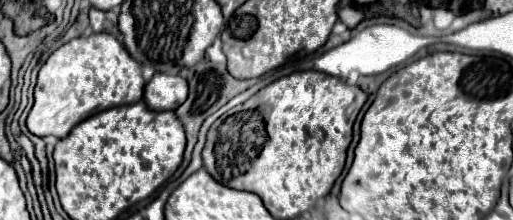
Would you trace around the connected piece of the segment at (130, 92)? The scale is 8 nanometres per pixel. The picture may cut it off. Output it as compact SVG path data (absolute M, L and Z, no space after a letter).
M108 33L76 37L56 49L38 71L38 83L34 87L36 101L26 125L36 137L54 135L62 139L72 131L74 125L90 115L142 99L144 83L142 65L130 57L116 37Z

